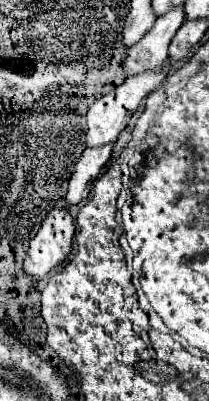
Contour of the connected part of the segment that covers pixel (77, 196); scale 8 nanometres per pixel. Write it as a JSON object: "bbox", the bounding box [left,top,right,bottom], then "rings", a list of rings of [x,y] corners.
{"bbox":[66,144,114,208],"rings":[[[106,144],[106,146],[100,146],[100,148],[86,148],[82,152],[82,156],[76,164],[76,170],[70,178],[70,184],[68,184],[66,208],[72,208],[72,206],[80,204],[82,200],[88,198],[94,180],[98,178],[102,166],[108,162],[108,158],[112,154],[112,146],[114,144]]]}

